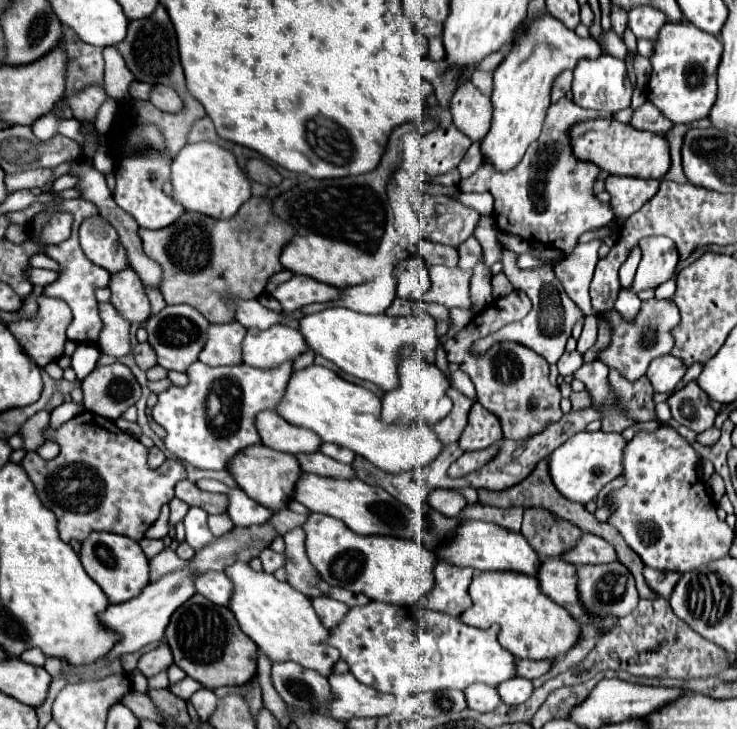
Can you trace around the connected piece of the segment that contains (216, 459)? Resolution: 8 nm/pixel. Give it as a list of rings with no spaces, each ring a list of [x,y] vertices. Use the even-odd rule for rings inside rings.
[[[200,361],[186,369],[188,385],[162,391],[152,409],[154,421],[166,429],[164,445],[178,459],[198,469],[226,469],[230,457],[240,449],[260,443],[254,417],[264,409],[276,409],[286,383],[292,375],[292,361],[284,361],[274,369],[258,369],[246,363],[208,367]]]

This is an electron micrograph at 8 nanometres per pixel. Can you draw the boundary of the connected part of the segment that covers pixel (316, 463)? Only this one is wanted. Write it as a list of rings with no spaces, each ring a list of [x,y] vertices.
[[[320,451],[316,453],[298,453],[296,455],[302,471],[306,473],[316,473],[322,477],[342,477],[342,479],[352,479],[354,469],[346,463],[338,463],[336,459],[322,455]]]

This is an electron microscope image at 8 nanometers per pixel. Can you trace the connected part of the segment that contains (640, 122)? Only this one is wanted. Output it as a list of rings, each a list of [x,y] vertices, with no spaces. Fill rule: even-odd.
[[[646,101],[640,109],[634,111],[630,125],[640,131],[656,131],[658,135],[664,135],[664,131],[668,131],[672,127],[670,121],[664,121],[664,117],[660,117],[660,113],[656,113],[656,107],[650,105],[650,101]]]

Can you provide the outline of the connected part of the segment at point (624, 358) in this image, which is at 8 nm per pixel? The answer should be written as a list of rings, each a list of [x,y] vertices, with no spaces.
[[[656,299],[642,303],[640,321],[636,321],[636,325],[628,325],[628,321],[620,321],[620,315],[616,311],[608,311],[608,313],[604,313],[604,317],[612,317],[616,329],[612,335],[612,349],[608,349],[608,353],[604,353],[604,357],[600,357],[600,361],[608,367],[618,369],[628,379],[642,377],[652,359],[670,353],[670,349],[672,349],[670,331],[680,321],[680,313],[670,301],[656,301]]]

